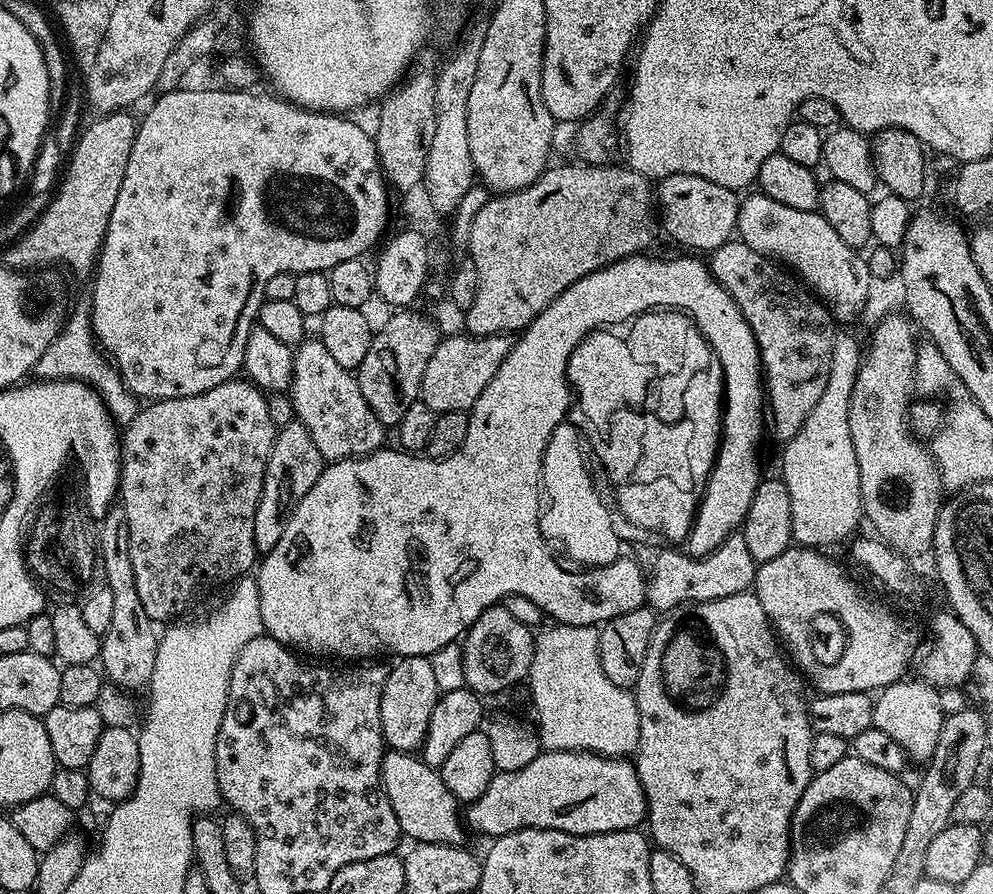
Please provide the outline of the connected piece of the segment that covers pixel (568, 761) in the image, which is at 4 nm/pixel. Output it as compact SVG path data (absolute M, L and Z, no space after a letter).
M541 751L532 762L520 770L510 770L509 772L497 771L496 776L490 782L490 786L486 788L486 794L482 794L482 798L478 798L474 803L467 805L466 808L466 824L469 829L474 828L481 832L487 838L495 838L505 836L511 832L517 832L523 828L549 828L550 830L562 830L570 834L578 834L585 836L586 834L602 834L603 832L617 832L618 830L626 830L627 828L639 829L645 823L648 814L648 799L644 797L644 787L638 776L638 770L635 763L628 758L617 758L615 756L599 756L596 752L550 752Z

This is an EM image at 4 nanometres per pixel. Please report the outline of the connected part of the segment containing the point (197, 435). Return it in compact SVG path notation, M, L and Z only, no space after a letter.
M233 378L206 390L202 394L153 400L145 403L137 411L134 422L126 425L122 432L122 467L120 469L119 499L126 510L126 522L130 526L130 562L134 566L134 582L138 585L138 598L142 598L142 610L153 622L172 620L179 612L188 608L188 603L203 590L207 584L224 584L235 582L257 563L258 553L254 546L254 514L262 494L262 482L266 474L266 462L270 450L276 441L278 426L272 421L268 409L270 400L260 388L248 378Z

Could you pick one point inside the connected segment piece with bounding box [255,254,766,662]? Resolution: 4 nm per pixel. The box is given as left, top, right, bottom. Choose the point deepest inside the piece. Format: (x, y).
(384, 552)

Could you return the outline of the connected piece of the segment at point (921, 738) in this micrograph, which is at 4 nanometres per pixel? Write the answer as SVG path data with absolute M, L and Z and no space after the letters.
M903 678L879 690L876 704L871 705L871 727L882 730L882 734L890 734L890 738L894 738L898 746L902 746L909 761L928 762L938 746L938 734L942 734L942 722L946 712L945 709L940 709L941 693L927 680L915 679Z

